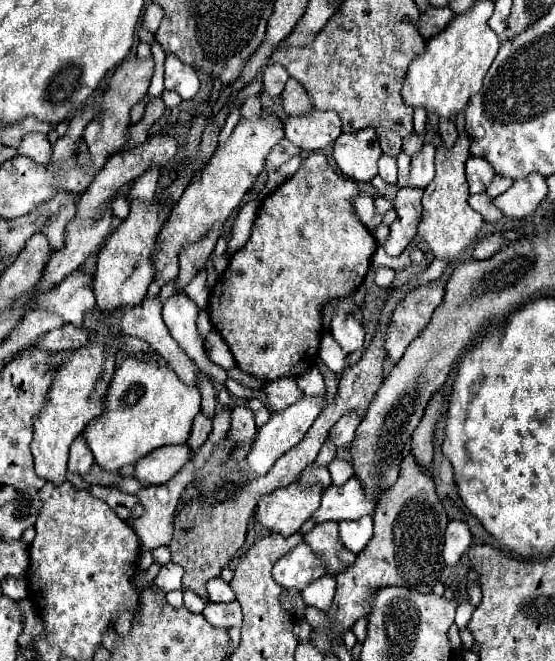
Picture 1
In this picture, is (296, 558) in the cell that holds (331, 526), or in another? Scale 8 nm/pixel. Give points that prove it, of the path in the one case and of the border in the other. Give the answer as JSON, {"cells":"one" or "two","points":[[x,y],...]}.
{"cells":"two","points":[[304,540],[311,546],[313,552],[322,556],[322,562],[324,562],[324,564],[326,565],[327,573]]}

